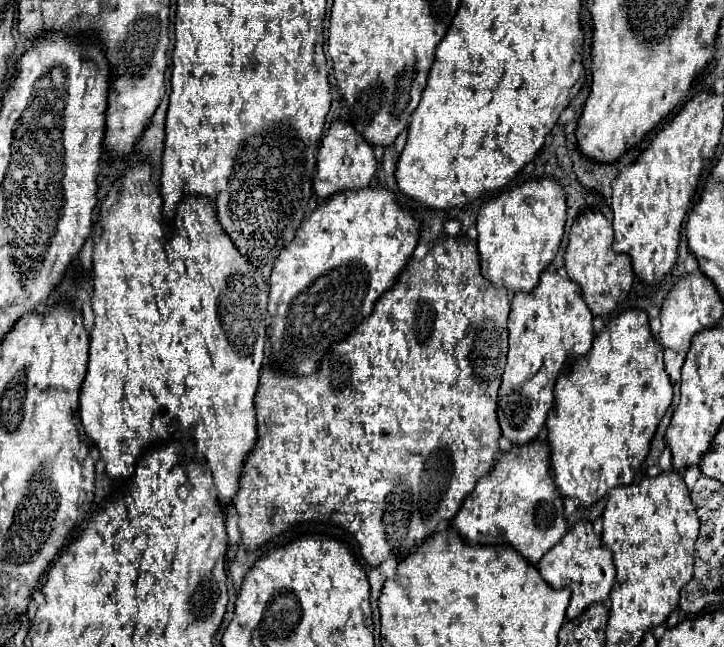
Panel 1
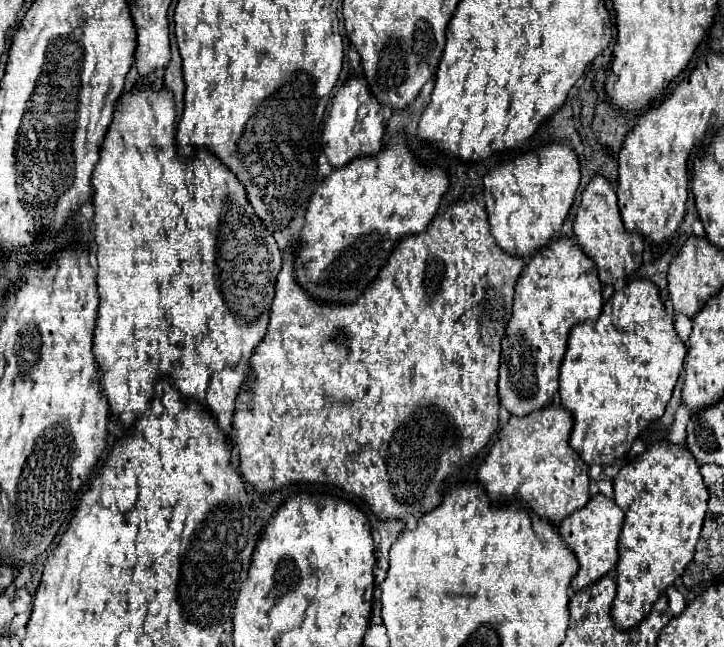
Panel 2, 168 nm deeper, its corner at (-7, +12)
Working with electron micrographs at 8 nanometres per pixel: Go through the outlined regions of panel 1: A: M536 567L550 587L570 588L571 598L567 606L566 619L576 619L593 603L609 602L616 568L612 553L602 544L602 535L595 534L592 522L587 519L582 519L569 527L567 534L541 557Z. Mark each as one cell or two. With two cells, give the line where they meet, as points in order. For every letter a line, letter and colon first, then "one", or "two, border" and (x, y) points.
A: one

